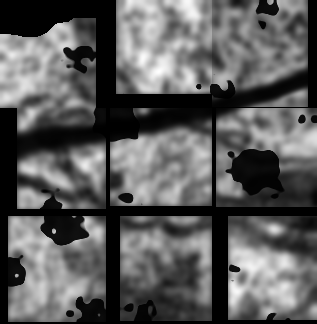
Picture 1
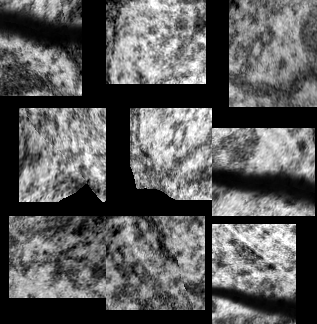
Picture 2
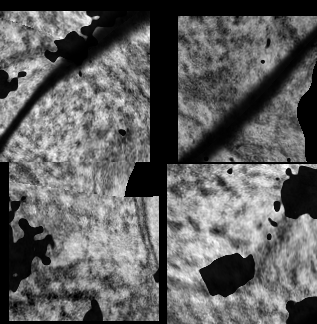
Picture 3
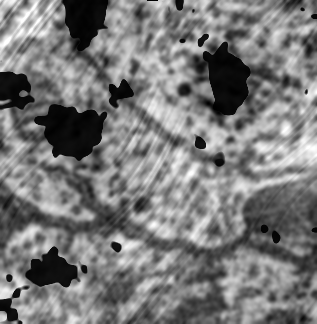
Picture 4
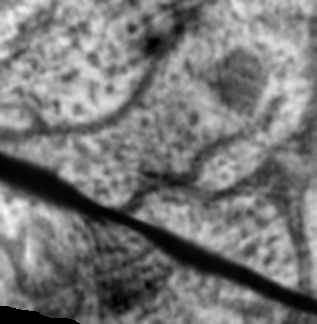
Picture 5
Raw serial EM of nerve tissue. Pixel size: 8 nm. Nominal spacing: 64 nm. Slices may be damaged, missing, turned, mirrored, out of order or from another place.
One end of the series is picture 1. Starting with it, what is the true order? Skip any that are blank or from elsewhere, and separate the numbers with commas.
1, 4, 5, 2, 3

